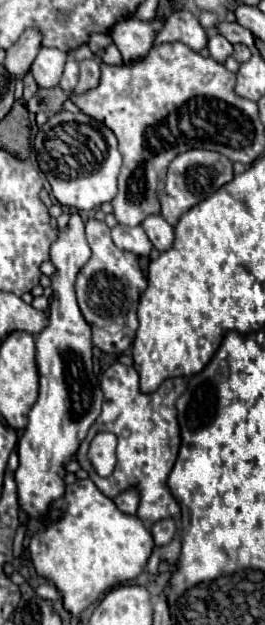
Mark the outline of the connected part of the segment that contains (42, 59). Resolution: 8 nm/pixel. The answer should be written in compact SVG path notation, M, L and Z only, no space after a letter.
M41 48L33 66L31 74L39 88L53 88L59 84L59 78L63 74L67 54L57 48Z

